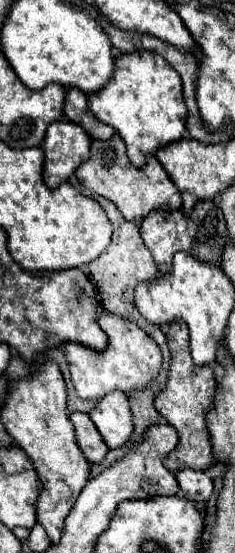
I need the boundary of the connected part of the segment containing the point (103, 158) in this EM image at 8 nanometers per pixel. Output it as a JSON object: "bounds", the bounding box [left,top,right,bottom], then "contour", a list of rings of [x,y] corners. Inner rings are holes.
{"bounds":[77,138,181,222],"contour":[[[117,138],[109,142],[95,140],[91,144],[91,158],[77,168],[77,178],[85,190],[93,194],[101,194],[107,200],[111,200],[125,216],[125,220],[131,222],[143,220],[149,212],[165,212],[165,210],[175,212],[181,208],[181,194],[177,186],[171,182],[165,168],[159,164],[159,160],[155,156],[149,156],[143,168],[135,168],[129,162]]]}

